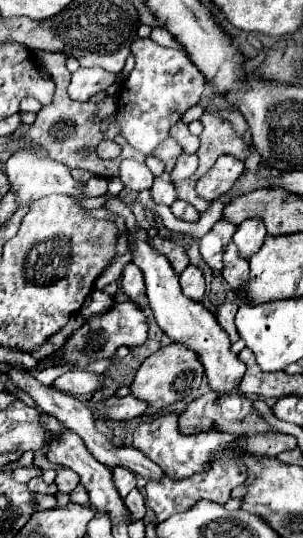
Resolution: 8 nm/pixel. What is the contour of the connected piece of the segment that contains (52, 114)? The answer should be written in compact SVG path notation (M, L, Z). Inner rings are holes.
M31 51L33 57L37 61L41 61L41 65L45 65L51 73L51 79L55 83L55 97L49 105L45 105L39 113L37 113L37 119L35 123L31 125L31 129L27 131L27 135L23 137L25 143L35 143L35 145L41 145L43 149L47 149L49 157L67 165L69 169L87 169L91 171L93 175L99 175L99 177L105 177L105 179L111 179L111 177L117 177L117 171L119 171L119 163L125 159L125 157L133 157L135 149L119 135L119 145L123 147L123 153L117 157L117 159L99 159L97 153L95 153L95 147L101 139L105 139L105 135L101 135L99 131L99 123L91 123L89 119L97 113L95 105L91 103L77 103L77 101L71 101L69 95L67 95L67 85L69 85L69 79L71 79L71 73L67 71L65 67L65 55L63 53L49 53L49 51Z

